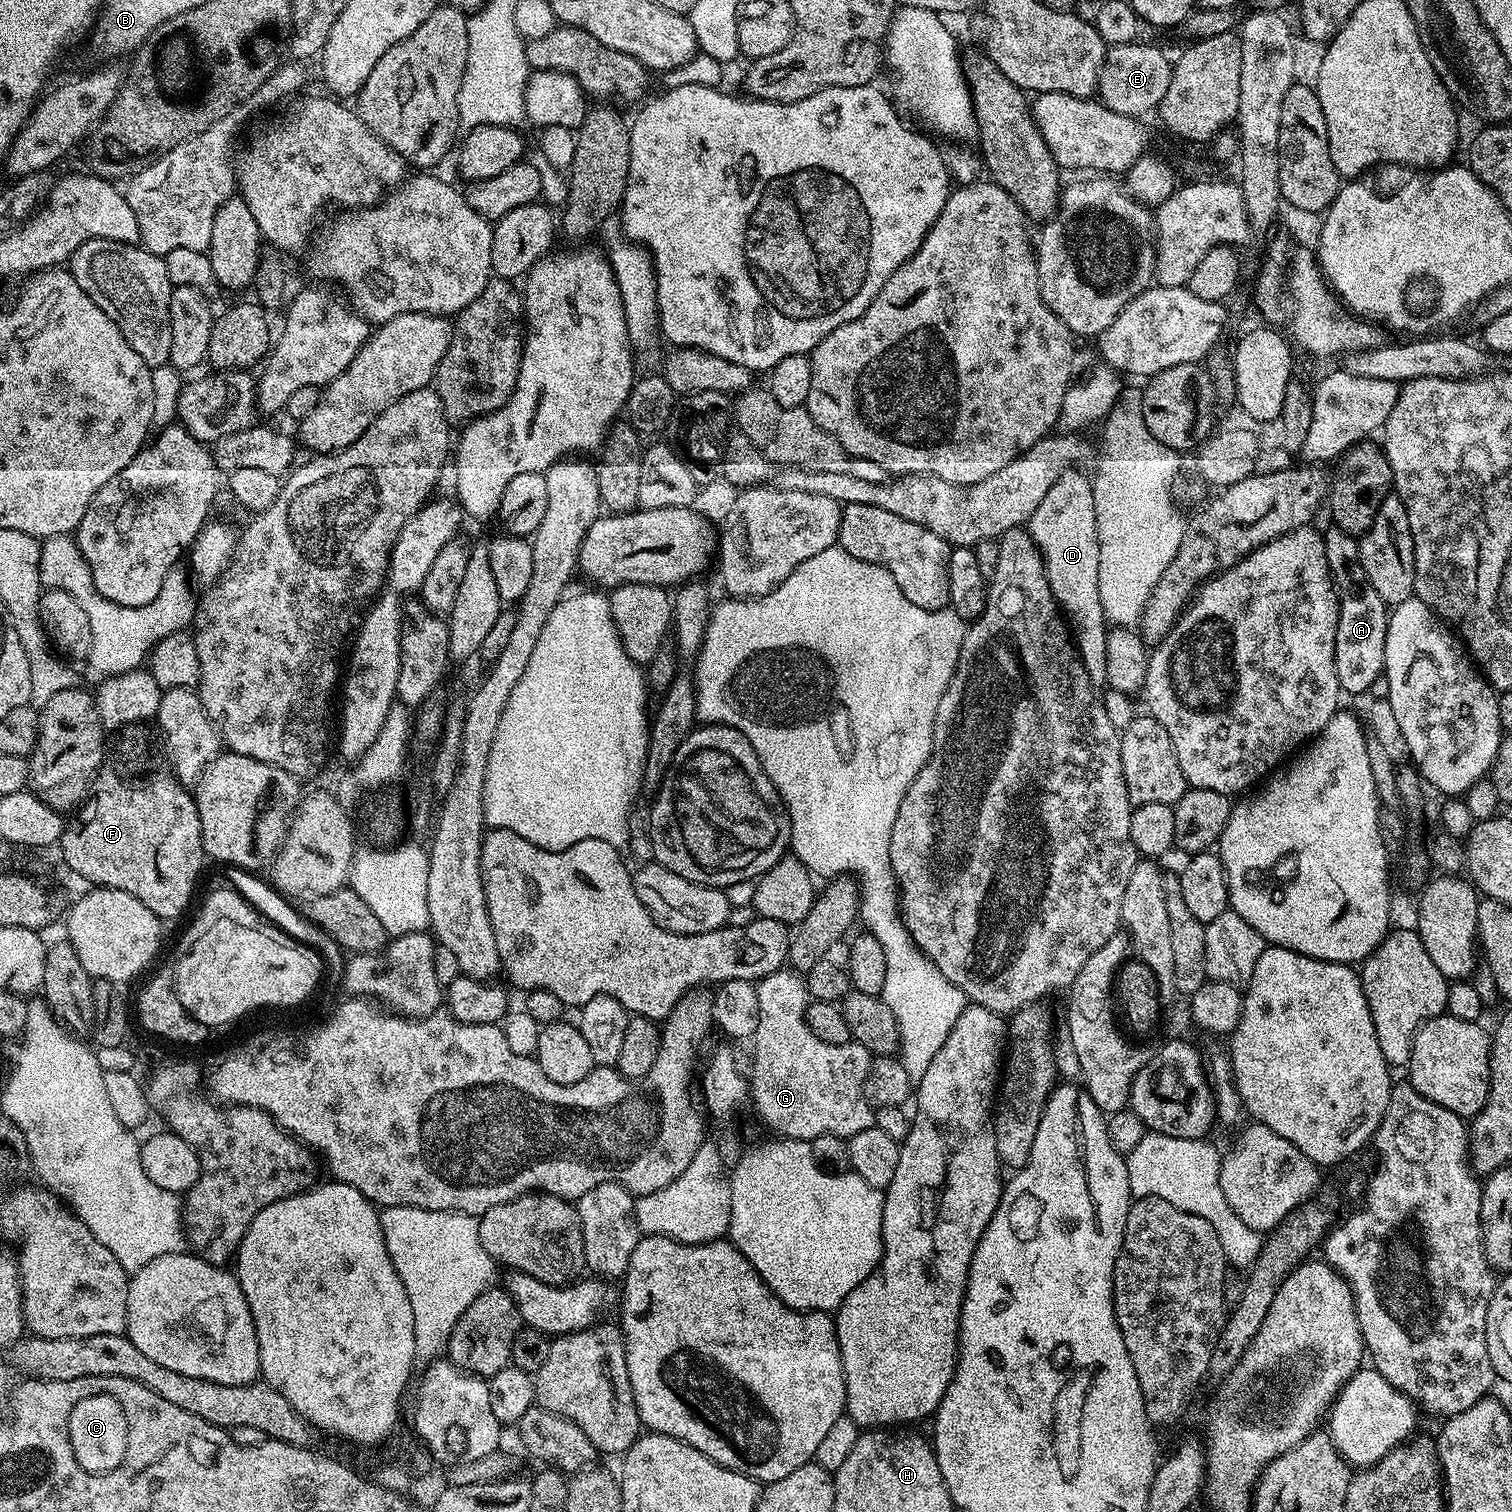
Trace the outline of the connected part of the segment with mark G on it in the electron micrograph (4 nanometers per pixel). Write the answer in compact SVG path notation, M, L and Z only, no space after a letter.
M793 970L772 972L763 977L755 987L758 996L758 1022L756 1033L750 1040L750 1104L751 1107L756 1107L761 1122L777 1137L809 1142L818 1138L818 1134L838 1134L849 1138L873 1127L874 1108L863 1092L863 1084L874 1059L872 1053L866 1050L866 1046L855 1042L822 1042L822 1038L812 1033L806 1019L810 997L805 977L801 973Z

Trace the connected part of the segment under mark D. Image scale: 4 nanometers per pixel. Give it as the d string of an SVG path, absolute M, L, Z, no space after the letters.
M1080 470L1063 472L1058 482L1054 482L1054 486L1046 490L1046 498L1038 502L1038 510L1034 510L1034 514L1028 519L1026 531L1031 534L1036 549L1040 551L1040 556L1044 560L1044 577L1070 629L1070 635L1076 645L1076 651L1080 654L1084 670L1093 685L1103 685L1106 681L1106 638L1110 625L1104 619L1102 598L1098 598L1098 522L1094 518L1091 479L1087 475L1084 477Z

